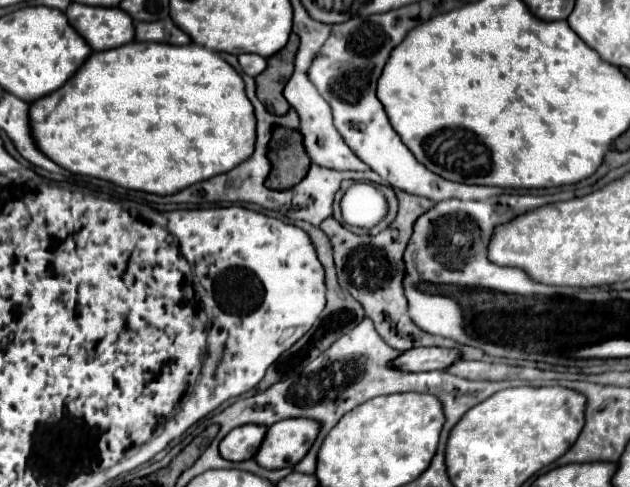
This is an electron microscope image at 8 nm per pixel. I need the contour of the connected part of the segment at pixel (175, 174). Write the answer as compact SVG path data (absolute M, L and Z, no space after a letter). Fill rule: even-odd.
M129 42L129 44L123 44L113 50L93 52L91 58L87 58L87 62L75 72L75 76L65 86L61 86L59 90L55 90L31 104L31 130L35 134L35 142L37 142L39 150L43 150L43 154L47 154L47 158L51 158L61 168L65 168L73 174L101 178L101 180L113 182L123 188L159 194L159 196L175 194L195 182L203 182L217 174L233 170L239 162L245 162L255 150L255 114L253 114L253 106L245 94L245 84L243 84L241 76L217 52L211 52L199 44L171 46L171 44L157 44L157 42Z

